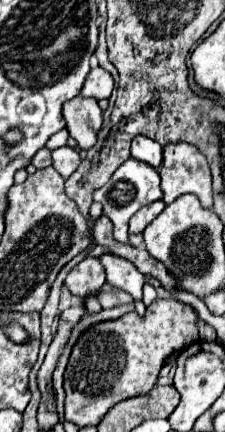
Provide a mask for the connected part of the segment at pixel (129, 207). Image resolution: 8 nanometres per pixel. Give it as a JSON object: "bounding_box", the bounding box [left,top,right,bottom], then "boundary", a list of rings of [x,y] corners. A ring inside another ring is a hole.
{"bounding_box":[93,158,163,242],"boundary":[[[129,158],[125,164],[121,164],[117,168],[117,172],[111,176],[111,180],[105,186],[95,190],[93,200],[103,204],[103,214],[111,218],[114,226],[113,236],[117,242],[127,242],[127,238],[129,238],[127,222],[141,206],[163,198],[163,192],[161,192],[159,184],[161,184],[161,178],[159,178],[155,168],[151,168],[149,164],[143,164],[143,162],[135,160],[135,158]]]}

